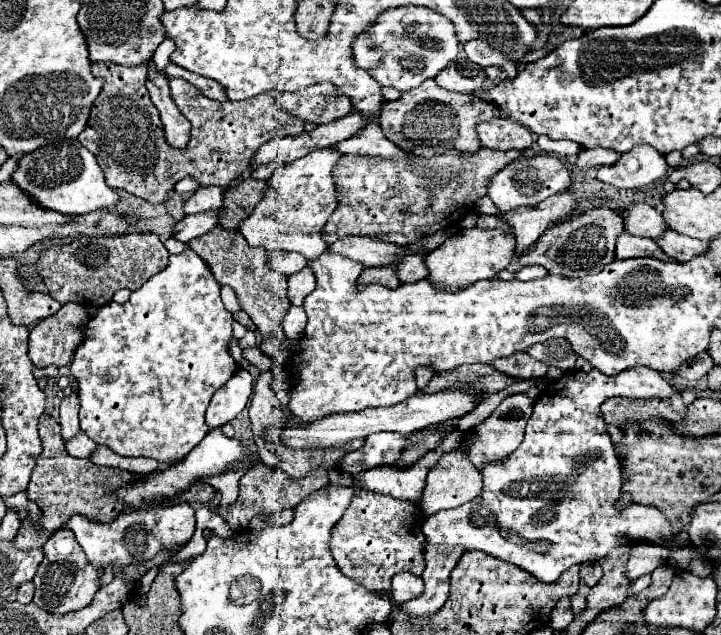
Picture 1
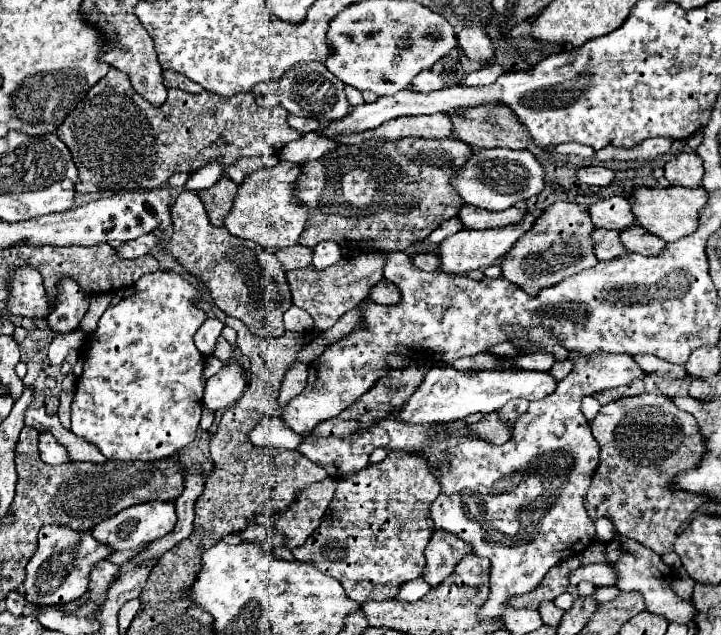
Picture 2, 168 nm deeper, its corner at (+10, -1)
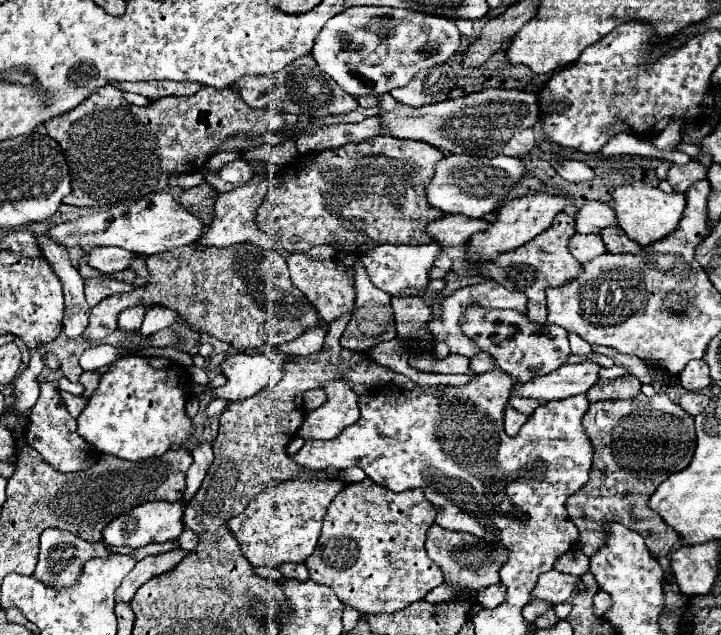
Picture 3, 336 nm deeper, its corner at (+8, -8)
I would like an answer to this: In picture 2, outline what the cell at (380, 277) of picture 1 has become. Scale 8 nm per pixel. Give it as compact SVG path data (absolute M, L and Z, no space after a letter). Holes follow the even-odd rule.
M381 279L375 287L371 287L369 291L369 297L381 305L395 305L397 301L401 301L401 293L399 289L387 281L387 279Z

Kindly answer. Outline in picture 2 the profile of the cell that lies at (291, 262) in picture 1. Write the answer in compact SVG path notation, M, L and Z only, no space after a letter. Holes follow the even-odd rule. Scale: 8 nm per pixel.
M293 245L292 247L285 247L275 251L279 261L283 263L285 271L291 269L299 269L299 267L307 267L311 257L313 257L313 249L303 247L303 245Z

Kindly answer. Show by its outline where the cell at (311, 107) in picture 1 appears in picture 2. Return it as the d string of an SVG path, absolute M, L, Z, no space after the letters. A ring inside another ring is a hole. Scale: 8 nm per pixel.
M317 61L295 65L289 73L285 73L285 77L279 77L273 81L263 81L261 85L255 85L251 89L251 93L255 95L255 101L263 107L281 105L283 109L287 109L293 115L311 117L317 121L333 121L333 119L341 119L341 117L345 117L345 113L349 113L345 85L341 81L337 81L337 77L333 73L329 73L329 69L325 69L323 63L317 63Z

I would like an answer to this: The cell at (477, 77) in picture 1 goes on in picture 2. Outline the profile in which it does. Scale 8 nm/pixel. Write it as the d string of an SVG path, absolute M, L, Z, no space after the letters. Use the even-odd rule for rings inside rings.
M445 55L441 61L437 61L437 65L433 65L433 69L425 69L425 73L419 73L413 79L411 89L419 93L431 93L451 85L459 85L463 83L463 79L465 73L459 59L453 55Z

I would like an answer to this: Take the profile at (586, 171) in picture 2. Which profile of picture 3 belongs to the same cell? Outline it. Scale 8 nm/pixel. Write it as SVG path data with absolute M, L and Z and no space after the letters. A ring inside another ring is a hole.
M565 160L563 164L555 164L555 170L569 182L575 182L575 184L581 184L581 182L591 182L595 178L595 172L579 162L579 160Z

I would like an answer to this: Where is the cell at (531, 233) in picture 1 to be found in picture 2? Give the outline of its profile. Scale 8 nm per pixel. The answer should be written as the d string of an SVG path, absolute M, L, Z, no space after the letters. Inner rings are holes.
M463 205L459 209L459 221L463 223L463 229L493 229L493 227L505 227L517 223L525 215L525 209L509 207L505 211L485 211L477 209L473 205Z

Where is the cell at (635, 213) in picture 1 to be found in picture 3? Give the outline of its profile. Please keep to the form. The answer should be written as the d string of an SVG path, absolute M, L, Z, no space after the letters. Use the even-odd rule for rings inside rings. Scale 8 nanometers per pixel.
M587 202L575 214L575 228L581 234L601 234L611 224L617 224L615 210L603 202Z

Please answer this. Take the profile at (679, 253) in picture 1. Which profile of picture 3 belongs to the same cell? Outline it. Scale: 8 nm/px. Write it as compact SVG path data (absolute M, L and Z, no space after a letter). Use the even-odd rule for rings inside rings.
M619 226L605 228L605 232L601 232L601 238L611 254L637 254L641 250L641 246L631 240Z

